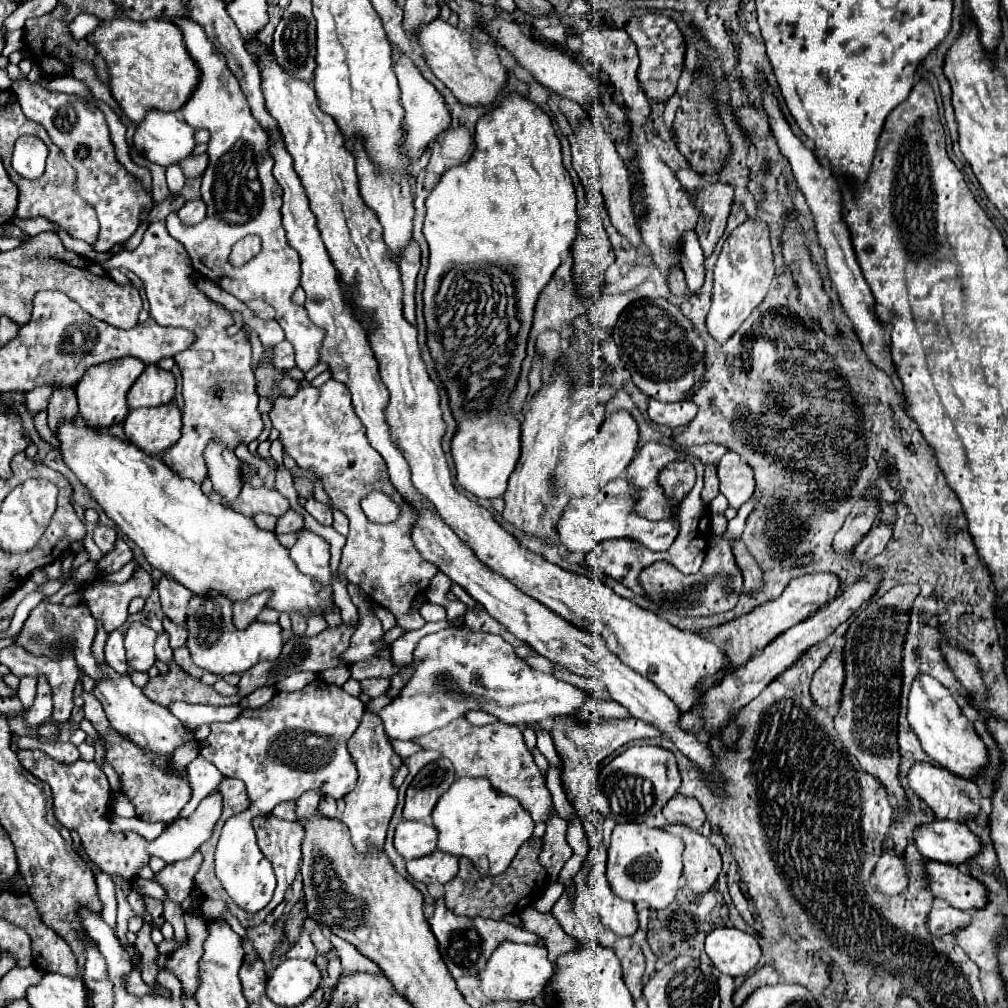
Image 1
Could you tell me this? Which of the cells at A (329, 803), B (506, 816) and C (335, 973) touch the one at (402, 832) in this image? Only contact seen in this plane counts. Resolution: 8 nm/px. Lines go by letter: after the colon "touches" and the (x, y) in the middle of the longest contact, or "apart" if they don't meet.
A: apart
B: touches (436, 831)
C: apart

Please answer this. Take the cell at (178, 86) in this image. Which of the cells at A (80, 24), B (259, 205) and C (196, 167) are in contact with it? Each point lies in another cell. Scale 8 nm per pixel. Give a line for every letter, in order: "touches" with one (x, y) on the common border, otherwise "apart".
A: touches (94, 30)
B: touches (190, 57)
C: apart

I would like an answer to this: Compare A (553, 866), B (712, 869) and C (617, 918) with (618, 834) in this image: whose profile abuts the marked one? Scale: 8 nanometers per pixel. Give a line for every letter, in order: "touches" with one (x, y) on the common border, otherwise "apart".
A: apart
B: touches (683, 848)
C: touches (613, 891)

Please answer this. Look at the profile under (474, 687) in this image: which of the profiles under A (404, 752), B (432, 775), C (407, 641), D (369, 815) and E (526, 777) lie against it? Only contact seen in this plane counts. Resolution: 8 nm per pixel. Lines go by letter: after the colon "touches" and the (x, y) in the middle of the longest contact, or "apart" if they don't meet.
A: touches (402, 740)
B: apart
C: touches (419, 641)
D: touches (383, 726)
E: touches (438, 728)

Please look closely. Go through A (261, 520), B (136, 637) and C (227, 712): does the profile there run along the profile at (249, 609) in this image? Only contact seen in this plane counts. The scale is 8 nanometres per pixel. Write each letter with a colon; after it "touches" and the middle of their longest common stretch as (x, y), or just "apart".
A: apart
B: apart
C: apart

